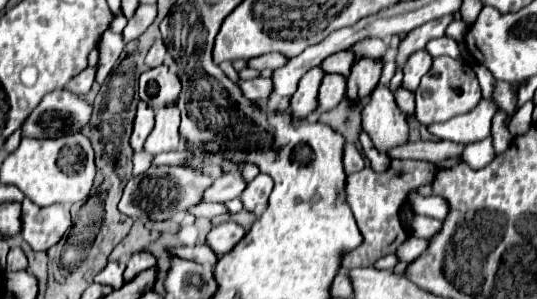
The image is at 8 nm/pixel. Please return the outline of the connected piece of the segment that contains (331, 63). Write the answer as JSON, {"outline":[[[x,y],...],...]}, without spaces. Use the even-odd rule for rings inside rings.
{"outline":[[[343,50],[343,52],[331,54],[329,58],[325,58],[325,62],[321,62],[321,70],[323,70],[323,74],[347,76],[353,62],[355,62],[355,58],[351,58],[351,54],[347,54],[347,50]]]}

